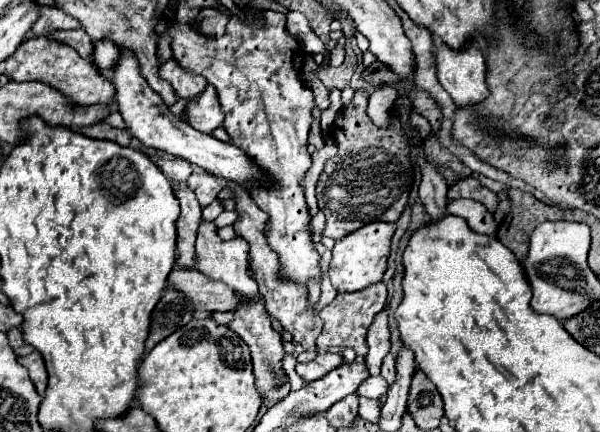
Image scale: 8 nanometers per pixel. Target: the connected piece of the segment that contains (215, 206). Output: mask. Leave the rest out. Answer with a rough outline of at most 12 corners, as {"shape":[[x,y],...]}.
{"shape":[[220,199],[202,209],[202,221],[214,221],[222,213]]}

